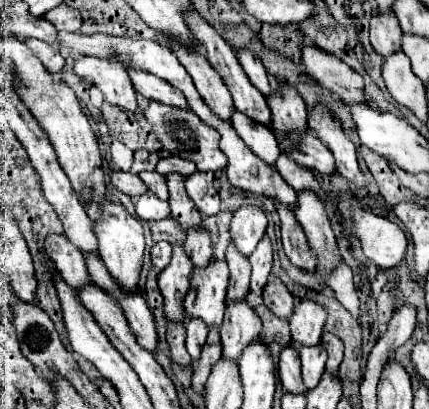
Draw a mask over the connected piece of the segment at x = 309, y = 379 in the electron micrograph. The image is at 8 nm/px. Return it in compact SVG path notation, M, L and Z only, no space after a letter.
M319 345L319 347L301 347L299 355L301 355L301 363L303 363L305 389L311 391L319 383L323 371L325 371L327 351L323 349L323 345Z

